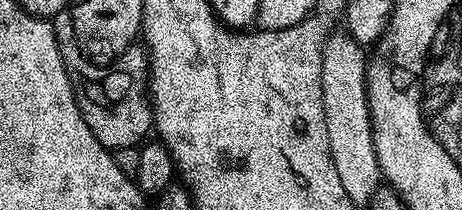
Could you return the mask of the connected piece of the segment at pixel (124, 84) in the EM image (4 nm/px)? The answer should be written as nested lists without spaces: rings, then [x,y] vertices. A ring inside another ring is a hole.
[[[140,46],[133,47],[119,59],[120,76],[112,76],[112,72],[108,72],[108,76],[104,76],[104,72],[88,72],[88,92],[92,92],[92,108],[96,108],[96,112],[88,112],[86,122],[98,142],[102,142],[109,150],[143,145],[146,140],[144,135],[151,133],[154,128],[152,105],[146,102],[145,93],[142,91],[150,72],[150,61],[145,49]],[[96,76],[104,76],[104,80],[96,80]]]

